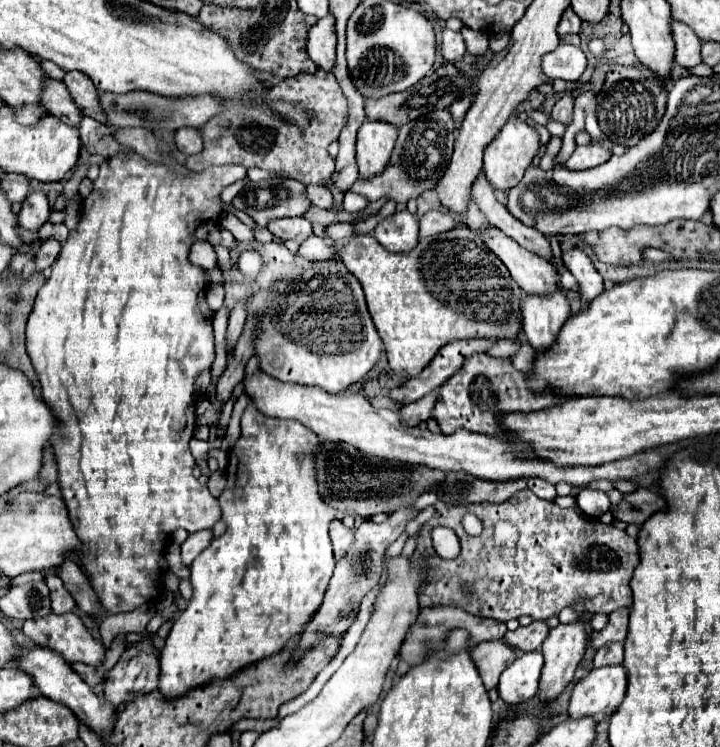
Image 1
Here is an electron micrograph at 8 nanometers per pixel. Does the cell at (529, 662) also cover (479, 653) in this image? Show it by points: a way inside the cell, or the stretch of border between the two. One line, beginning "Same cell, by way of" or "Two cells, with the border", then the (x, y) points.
Two cells, with the border (497, 687), (500, 677), (502, 676), (502, 673), (517, 659), (517, 656), (519, 654)

